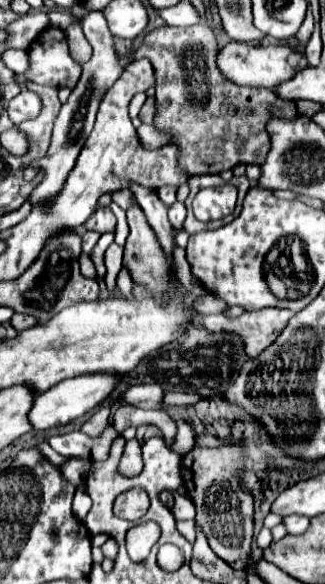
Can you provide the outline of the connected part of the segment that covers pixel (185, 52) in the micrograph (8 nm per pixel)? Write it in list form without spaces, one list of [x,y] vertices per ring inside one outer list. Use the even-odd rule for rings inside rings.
[[[208,23],[196,27],[158,27],[150,31],[142,45],[127,56],[150,59],[156,71],[156,117],[158,129],[174,135],[172,143],[180,149],[180,167],[188,175],[222,173],[238,163],[262,165],[270,151],[266,123],[272,115],[294,117],[294,101],[280,99],[272,89],[240,87],[224,79],[216,69],[220,47]]]

